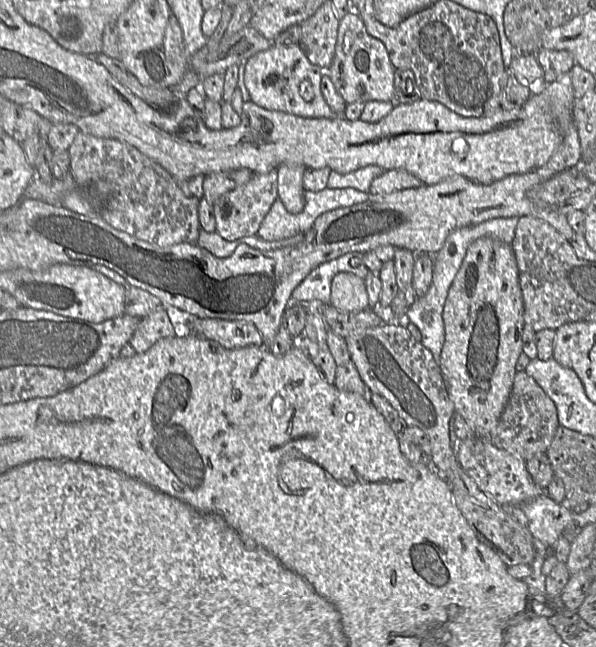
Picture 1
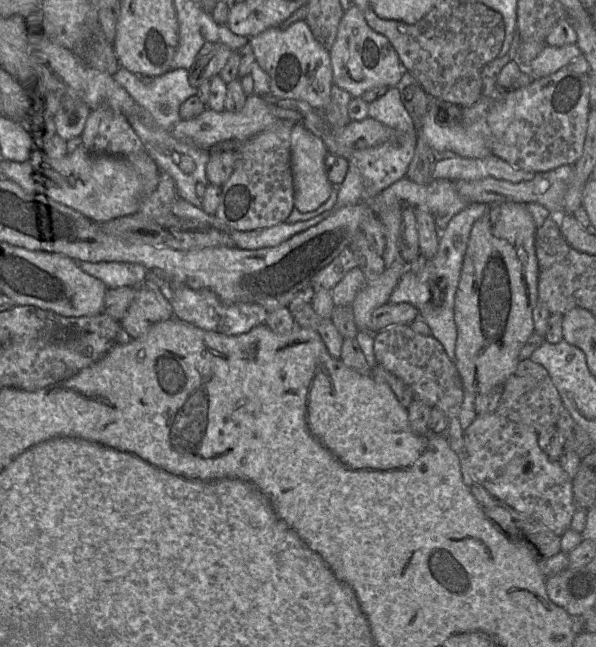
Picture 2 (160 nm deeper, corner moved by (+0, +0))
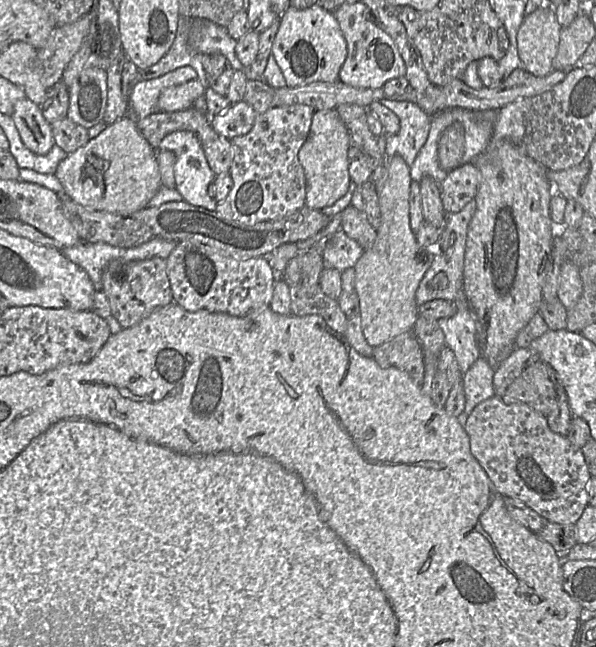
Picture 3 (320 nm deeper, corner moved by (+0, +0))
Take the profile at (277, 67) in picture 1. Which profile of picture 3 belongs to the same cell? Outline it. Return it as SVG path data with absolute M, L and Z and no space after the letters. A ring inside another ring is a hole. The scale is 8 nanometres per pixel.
M318 2L306 9L288 7L280 17L280 26L271 55L279 65L286 86L296 87L315 81L333 82L347 57L347 42L334 13Z

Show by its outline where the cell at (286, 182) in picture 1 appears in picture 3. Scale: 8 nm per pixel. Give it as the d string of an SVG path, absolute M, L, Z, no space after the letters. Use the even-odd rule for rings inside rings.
M336 108L315 111L309 135L298 154L306 178L306 207L321 210L331 206L347 193L351 182L348 157L351 145L349 130Z

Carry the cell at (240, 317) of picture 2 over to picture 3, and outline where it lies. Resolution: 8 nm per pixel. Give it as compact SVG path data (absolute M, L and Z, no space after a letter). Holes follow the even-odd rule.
M188 241L178 243L167 258L167 274L173 302L186 311L204 309L235 317L245 317L270 307L275 283L275 272L271 268L269 257L237 260L220 250Z

